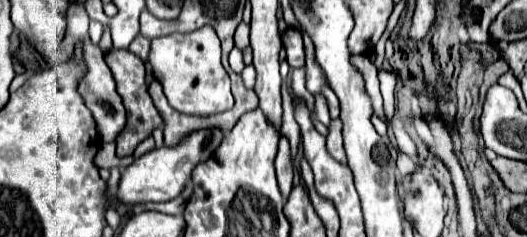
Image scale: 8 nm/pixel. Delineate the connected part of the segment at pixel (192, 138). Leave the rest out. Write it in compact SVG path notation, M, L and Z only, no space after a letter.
M204 128L186 134L176 146L154 148L152 152L140 156L132 166L122 170L120 186L118 186L118 200L124 204L146 204L146 202L166 202L178 198L184 186L192 180L192 170L200 162L206 162L224 140L224 132L218 128Z

